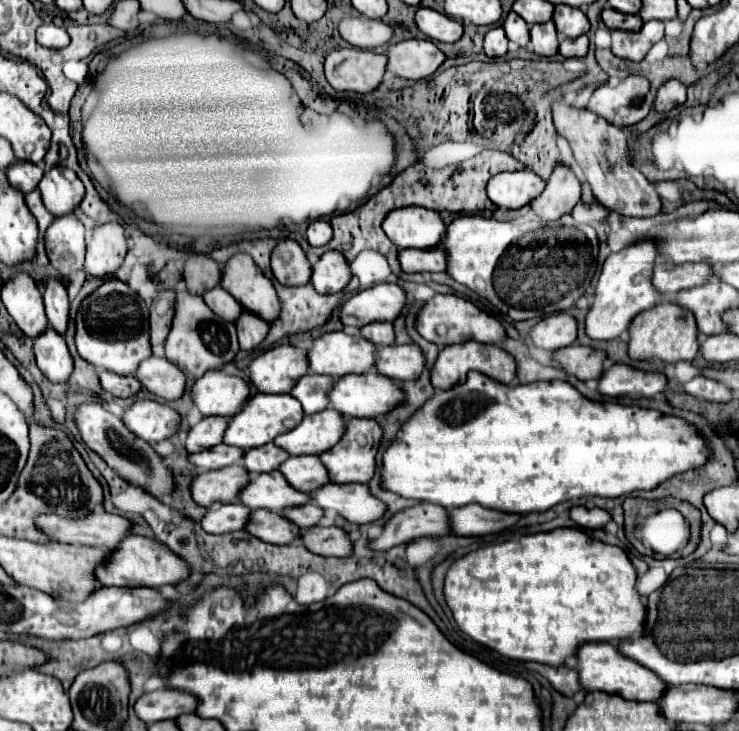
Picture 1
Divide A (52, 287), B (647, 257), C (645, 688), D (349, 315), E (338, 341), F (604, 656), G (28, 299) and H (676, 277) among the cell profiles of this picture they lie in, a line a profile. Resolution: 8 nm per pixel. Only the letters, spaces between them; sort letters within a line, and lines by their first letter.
A
B
C F
D
E
G
H

